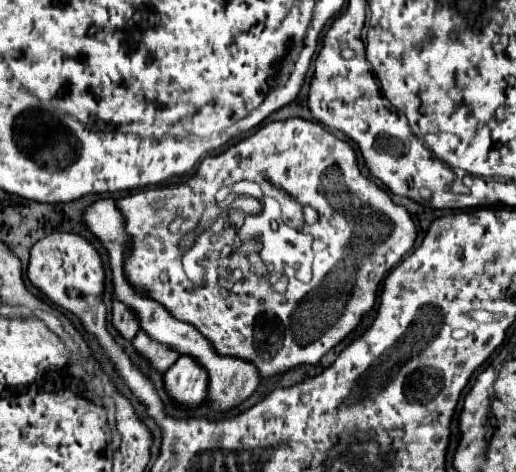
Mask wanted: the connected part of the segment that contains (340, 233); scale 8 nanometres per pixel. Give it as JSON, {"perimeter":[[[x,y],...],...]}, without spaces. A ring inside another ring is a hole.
{"perimeter":[[[299,117],[287,119],[287,121],[273,121],[273,123],[269,123],[269,125],[263,125],[257,133],[253,133],[251,137],[239,141],[237,145],[231,145],[227,151],[223,151],[223,153],[219,153],[219,155],[207,155],[207,157],[201,161],[197,173],[195,173],[191,179],[187,179],[185,183],[181,183],[181,185],[169,185],[169,187],[155,187],[155,189],[141,189],[141,191],[137,191],[137,193],[131,193],[131,195],[127,195],[127,197],[121,197],[121,199],[117,201],[117,207],[125,213],[127,233],[129,233],[131,239],[133,239],[133,247],[131,247],[129,257],[127,257],[127,261],[125,261],[125,271],[127,271],[129,281],[131,281],[133,285],[137,285],[145,295],[155,297],[157,301],[161,301],[177,319],[189,321],[191,325],[195,325],[195,327],[213,343],[213,347],[215,347],[221,355],[241,357],[241,359],[251,361],[253,365],[257,365],[257,367],[261,369],[261,377],[269,377],[269,375],[275,375],[275,373],[279,373],[279,371],[287,371],[287,369],[291,369],[291,367],[295,367],[295,365],[301,365],[301,363],[317,363],[331,347],[335,347],[341,339],[345,339],[345,337],[359,325],[363,313],[369,311],[369,309],[373,307],[373,303],[375,303],[375,291],[377,291],[377,285],[381,283],[381,279],[401,261],[401,257],[413,247],[415,237],[417,237],[415,225],[413,225],[413,221],[411,221],[407,209],[401,207],[401,205],[395,205],[395,203],[391,201],[391,197],[389,197],[383,189],[379,189],[373,181],[369,181],[367,177],[361,175],[359,165],[357,165],[355,151],[353,151],[353,149],[341,149],[341,139],[337,139],[335,135],[331,135],[329,131],[325,131],[319,123],[303,121],[303,119],[299,119]],[[245,180],[257,183],[265,197],[267,197],[267,195],[273,197],[274,193],[274,199],[281,200],[281,206],[283,207],[282,218],[289,227],[301,231],[301,233],[313,235],[313,245],[311,245],[311,251],[313,251],[313,277],[311,277],[311,281],[309,281],[309,283],[303,283],[303,281],[297,281],[297,279],[289,279],[289,287],[287,287],[285,293],[269,293],[269,299],[265,299],[265,301],[261,301],[261,299],[257,299],[257,297],[253,297],[253,295],[237,295],[237,293],[231,295],[231,297],[227,297],[227,299],[223,299],[223,297],[219,295],[219,289],[217,289],[217,287],[197,287],[197,285],[193,285],[193,283],[185,277],[183,267],[181,267],[181,263],[179,263],[179,255],[175,253],[175,245],[177,245],[177,237],[179,237],[179,235],[171,231],[173,221],[177,223],[177,219],[179,219],[181,215],[202,215],[205,210],[205,205],[217,203],[216,195],[220,189]],[[305,205],[317,209],[317,213],[319,213],[319,221],[317,221],[317,223],[307,225],[303,217],[303,207],[305,207]]]}

